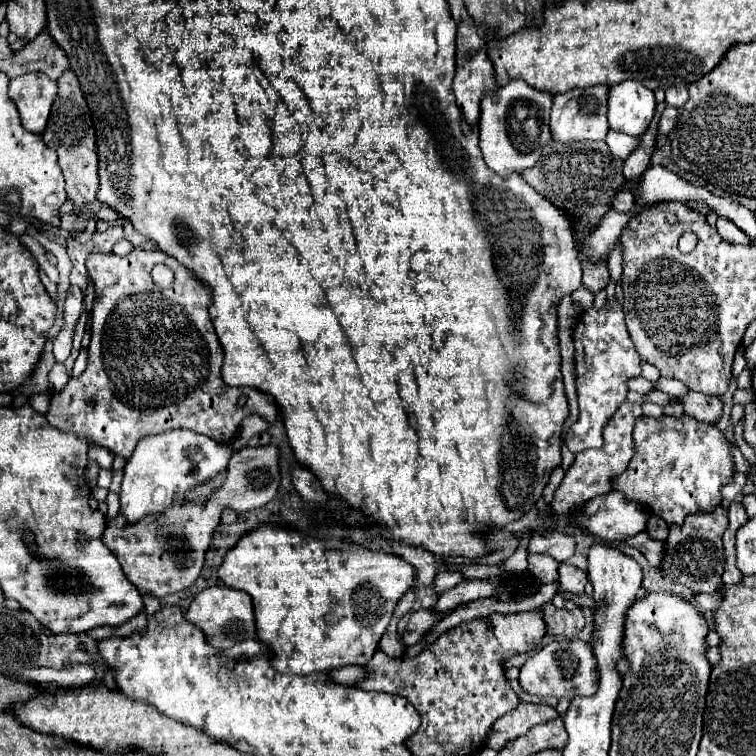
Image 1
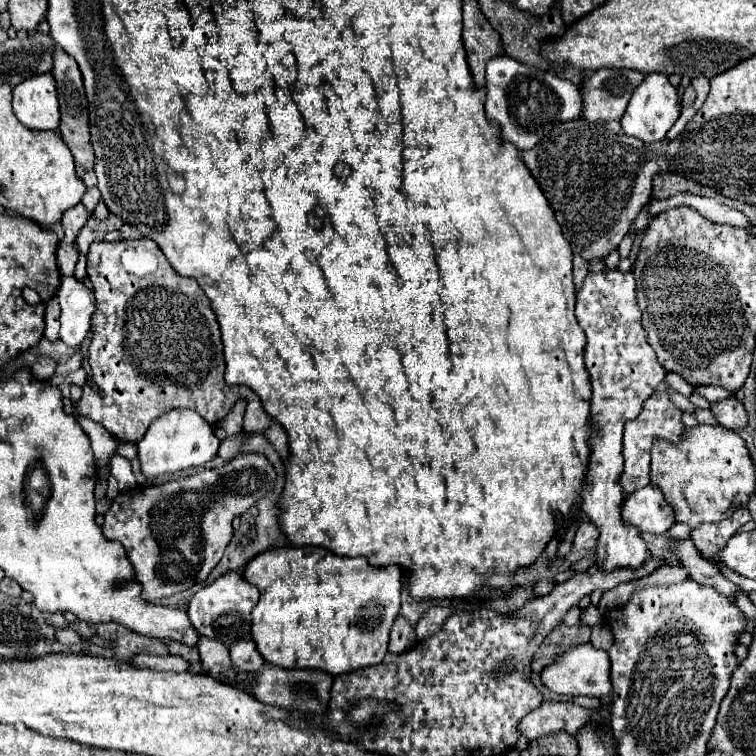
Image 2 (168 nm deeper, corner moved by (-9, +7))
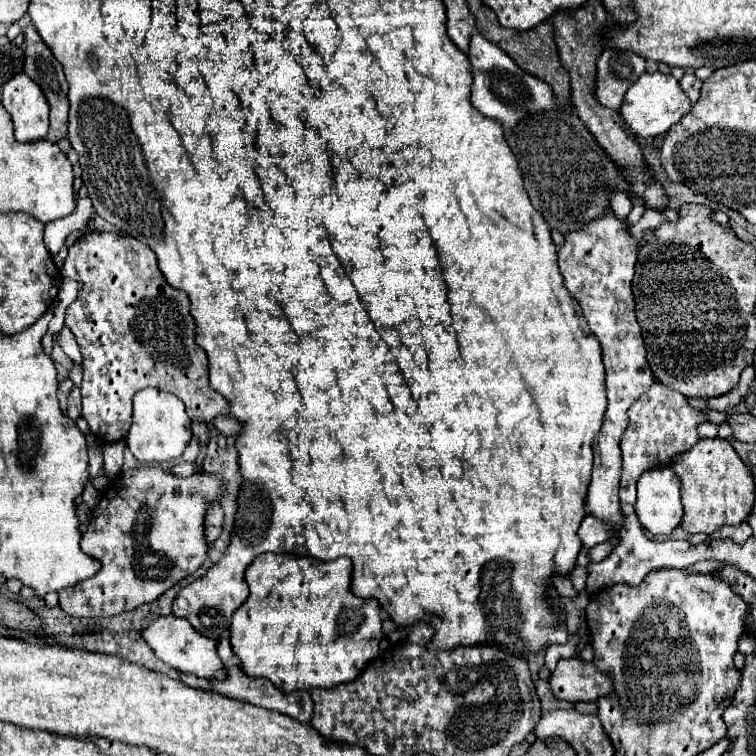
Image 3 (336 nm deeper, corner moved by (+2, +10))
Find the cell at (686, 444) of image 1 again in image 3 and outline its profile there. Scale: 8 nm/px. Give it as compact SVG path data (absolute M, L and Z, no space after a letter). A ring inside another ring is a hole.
M701 438L693 448L675 456L669 468L681 480L683 520L679 526L685 532L713 534L723 524L741 524L751 514L755 504L755 478L727 440Z

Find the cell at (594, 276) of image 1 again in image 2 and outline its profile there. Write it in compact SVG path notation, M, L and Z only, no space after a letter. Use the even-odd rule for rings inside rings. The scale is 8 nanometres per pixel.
M572 119L566 123L558 123L548 135L542 137L536 147L522 151L522 161L546 195L564 237L572 245L572 251L590 261L596 257L608 257L620 245L634 219L652 197L652 177L662 171L660 149L664 149L664 145L666 143L646 145L640 143L640 139L624 135L622 131L610 133L602 125L590 123L586 119Z

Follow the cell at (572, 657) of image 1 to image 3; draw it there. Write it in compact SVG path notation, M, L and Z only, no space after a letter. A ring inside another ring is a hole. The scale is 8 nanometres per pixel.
M579 656L561 658L549 676L551 692L567 702L595 702L613 690L611 678Z

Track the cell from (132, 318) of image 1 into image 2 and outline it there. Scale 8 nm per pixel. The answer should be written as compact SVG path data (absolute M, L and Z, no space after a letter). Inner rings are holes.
M152 239L92 243L86 253L86 271L96 297L96 311L90 321L92 337L88 347L92 383L82 387L84 393L78 403L78 413L82 417L100 423L112 437L124 443L138 443L148 425L168 409L192 409L214 425L230 413L238 399L246 401L242 423L244 433L262 433L272 423L272 417L262 411L262 403L252 389L242 385L232 387L224 381L226 365L216 315L210 311L198 283L190 277L176 275L174 267Z

